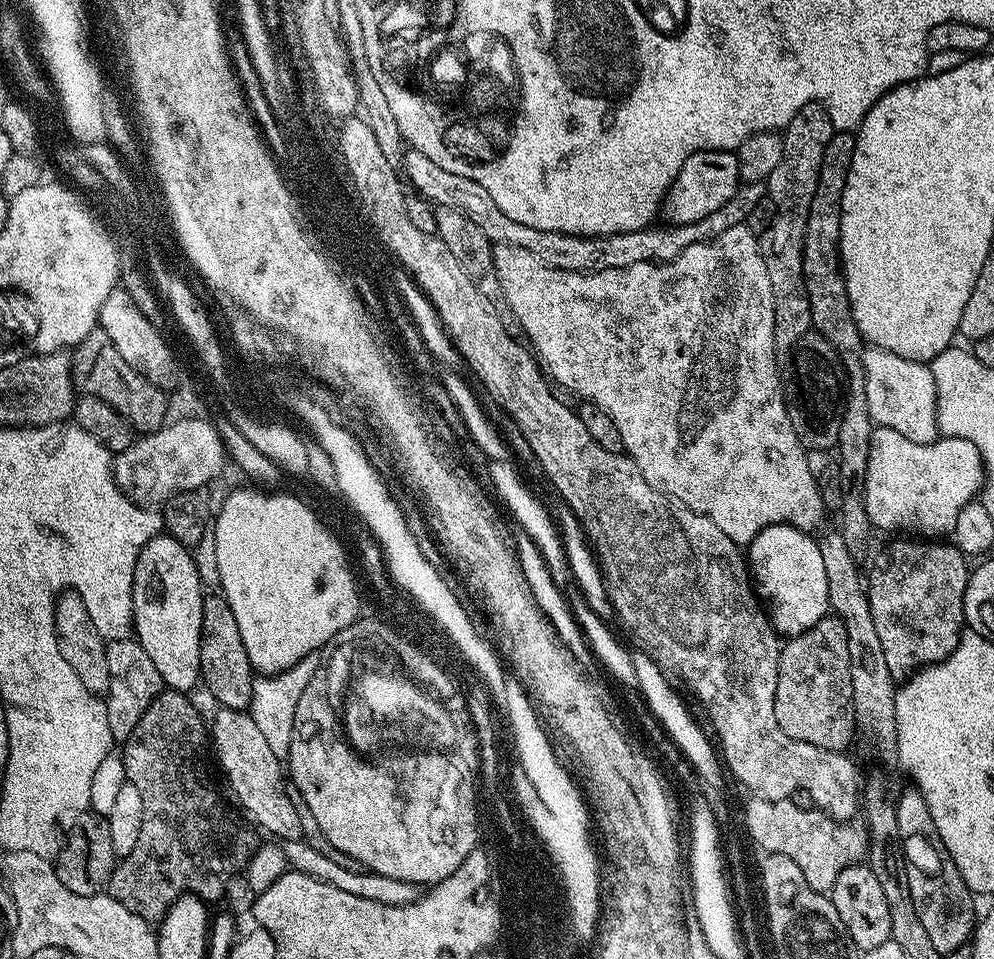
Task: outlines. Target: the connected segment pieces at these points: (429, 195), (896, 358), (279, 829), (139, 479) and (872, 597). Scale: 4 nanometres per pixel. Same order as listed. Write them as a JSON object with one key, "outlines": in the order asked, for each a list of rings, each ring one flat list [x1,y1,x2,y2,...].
{"outlines":[[[415,150,404,153,402,165,403,175,412,182,415,191,423,196,425,200,441,208,458,210,458,214,466,214,470,222,481,227,489,241,493,244,508,244,522,246,530,250,542,262,564,269,567,272,601,272,606,269,629,268,632,265,643,263,664,263,678,257,686,249,694,244,713,240,718,234,725,233,733,226,743,224,747,221,755,203,767,195,765,183,741,183,734,195,732,195,722,206,713,213,699,219,698,222,688,224,664,225,660,228,648,226,646,230,620,230,610,236,578,236,564,235,558,231,536,230,530,226,524,226,522,222,516,222,502,213,494,203,482,184,470,182,470,178,462,178,462,174,450,174,443,172,426,154]],[[885,348,864,349,864,377,866,378,866,406,876,426,893,428,910,438,910,442,930,444,937,439,936,387,934,374,927,363,907,360]],[[217,707,216,713,210,716,210,744,216,747,216,756,220,759,220,768,228,779,234,795,240,799,240,804,257,820,255,823,261,829,269,832,269,837,277,841,303,841,302,812,297,801,288,797,286,787,286,772,282,762,270,750,266,737,259,730,254,718,247,711,239,712,229,708]],[[173,419,156,432,133,439,129,448,115,453,112,476,122,494,135,504,160,506,174,494,208,488,211,480,223,470,224,460,226,464,224,443,211,419]],[[892,538,888,545,876,556,876,561,872,564,872,569,866,572,866,591,870,602,870,614,874,618,874,630,878,634,879,641,882,642,882,655,886,658,886,667,890,670,893,680,903,682,908,677,922,668,927,668,929,664,937,664,945,660,953,652,960,641,961,632,965,631,964,623,964,599,966,598,966,586,970,575,970,564,963,552,952,542,929,542,924,538]]]}

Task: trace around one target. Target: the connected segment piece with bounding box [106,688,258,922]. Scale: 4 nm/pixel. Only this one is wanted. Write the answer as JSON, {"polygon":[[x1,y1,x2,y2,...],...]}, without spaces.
{"polygon":[[172,688,161,690,154,702,146,706,146,714,138,718,138,726,134,726,130,738,122,744,127,783,133,784,142,794,142,830,138,830,134,850,119,857,106,892,149,922,163,920,172,903,185,894,198,896,205,902,219,901,228,883,247,868,258,843,257,829,247,828,224,809,208,777,208,768,204,765,206,720,188,699,185,693]]}

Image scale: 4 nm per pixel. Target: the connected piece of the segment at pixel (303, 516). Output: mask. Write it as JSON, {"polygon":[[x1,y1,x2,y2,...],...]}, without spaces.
{"polygon":[[240,488,232,492,224,500,224,505,219,505,214,516,214,536,216,532,216,572,220,575,219,591,226,598,230,610,234,610,234,619,238,622,238,630,242,633,242,642,246,645,246,654,250,658,253,669,265,676,274,676,278,672,290,670,306,654,323,649,323,644,328,644,339,632,349,631,353,627,352,615,359,609,356,606,356,596,352,592,352,580,348,580,348,568,344,568,344,556,340,556,340,548,332,544,328,532,320,528,320,524,313,520,315,511,307,508,296,496,287,496,284,492,272,492,276,490,260,490,255,492,252,488]]}

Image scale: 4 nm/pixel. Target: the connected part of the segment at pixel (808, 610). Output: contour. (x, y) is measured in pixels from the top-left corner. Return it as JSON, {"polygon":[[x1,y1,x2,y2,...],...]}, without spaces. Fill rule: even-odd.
{"polygon":[[775,524,763,528,746,548,746,563,755,591,766,602,772,627,784,638,800,638,811,633,830,612,822,550,812,538,791,524]]}

